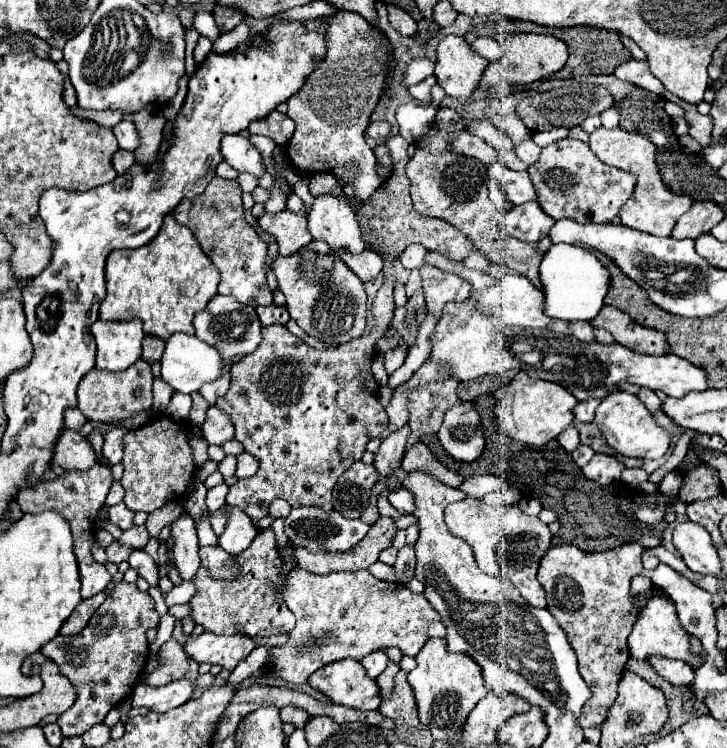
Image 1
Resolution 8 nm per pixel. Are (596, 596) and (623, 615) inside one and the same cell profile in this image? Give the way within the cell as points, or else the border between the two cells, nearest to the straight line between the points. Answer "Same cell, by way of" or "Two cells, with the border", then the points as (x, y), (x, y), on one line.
Same cell, by way of (622, 613)

